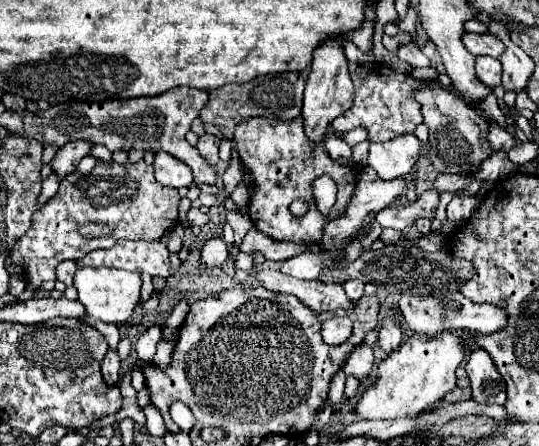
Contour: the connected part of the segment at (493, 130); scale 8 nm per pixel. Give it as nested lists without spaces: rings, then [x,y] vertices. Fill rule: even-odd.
[[[490,122],[488,142],[490,142],[490,146],[492,146],[494,150],[504,150],[504,152],[508,152],[508,150],[514,148],[514,138],[512,138],[512,134],[510,134],[508,130],[500,128],[498,124],[492,124],[492,122]]]

